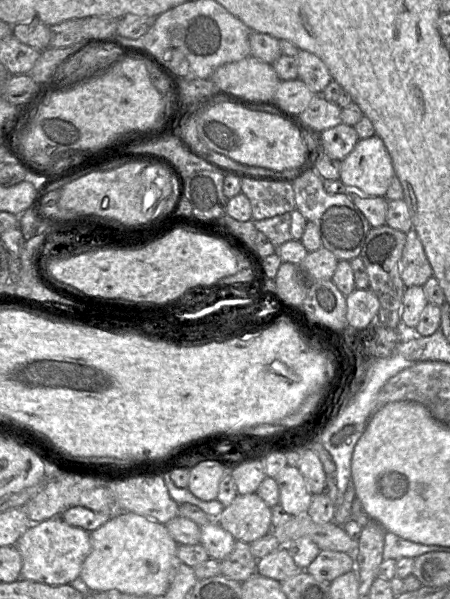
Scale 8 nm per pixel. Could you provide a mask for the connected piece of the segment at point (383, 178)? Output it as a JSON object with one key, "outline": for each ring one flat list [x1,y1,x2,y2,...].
{"outline":[[377,135,359,139,340,165,340,181,369,197,384,197,394,176,391,157]]}

